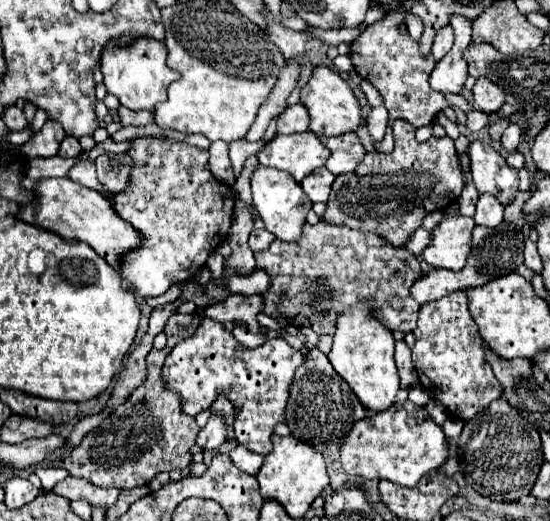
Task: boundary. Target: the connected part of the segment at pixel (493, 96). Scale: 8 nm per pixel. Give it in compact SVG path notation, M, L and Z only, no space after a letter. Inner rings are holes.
M480 77L472 89L476 107L484 113L498 111L504 105L504 91L486 77Z

